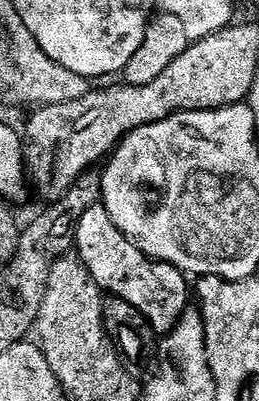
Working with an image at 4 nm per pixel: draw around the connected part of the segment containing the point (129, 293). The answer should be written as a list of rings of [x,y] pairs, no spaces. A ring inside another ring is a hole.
[[[95,205],[82,213],[74,227],[74,251],[101,292],[124,299],[138,309],[153,332],[167,333],[175,329],[180,316],[189,306],[190,283],[188,287],[185,272],[169,263],[161,263],[159,259],[149,259],[128,236],[117,229],[104,206]]]

